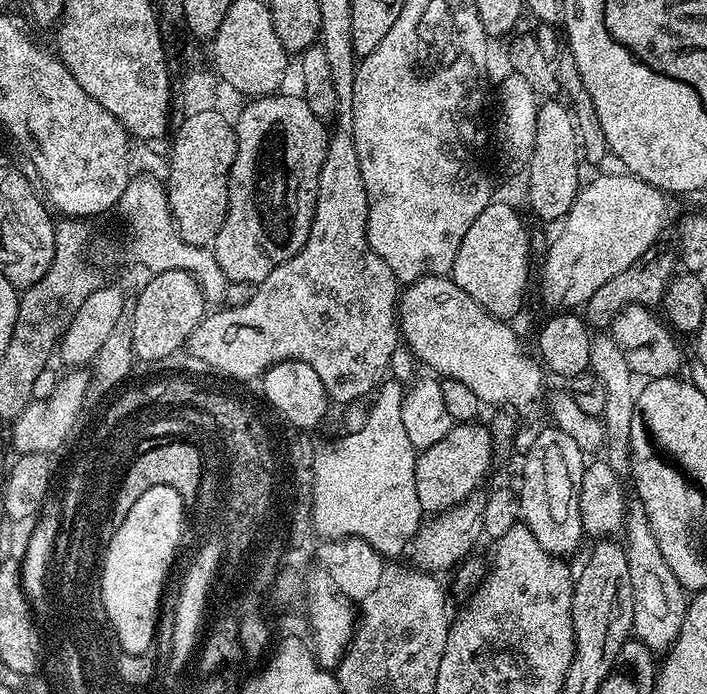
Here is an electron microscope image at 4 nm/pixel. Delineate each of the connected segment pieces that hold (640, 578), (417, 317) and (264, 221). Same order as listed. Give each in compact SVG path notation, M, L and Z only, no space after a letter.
M629 507L625 511L622 529L623 536L625 535L628 538L628 540L626 539L626 551L628 565L630 566L630 586L634 590L634 618L632 619L631 635L648 648L667 650L671 648L682 630L682 622L685 614L688 613L690 600L686 595L686 590L678 582L678 578L674 578L674 570L670 570L666 558L662 558L662 550L658 550L656 535L652 533L652 526L649 524L647 516L644 515L643 507L635 507Z
M447 275L424 276L421 280L411 281L408 288L398 296L398 332L408 343L408 348L428 368L433 368L435 375L440 378L448 377L462 382L477 395L477 398L485 405L507 405L517 417L528 416L536 408L540 400L544 376L546 372L535 359L524 353L516 332L511 328L509 321L497 318L486 311L470 294L466 294Z
M273 94L270 96L261 96L247 101L248 104L240 112L240 117L235 117L234 127L236 129L236 157L234 166L228 175L228 209L226 210L226 222L222 222L222 230L218 230L216 239L212 241L210 250L216 256L218 266L222 274L230 282L250 282L251 284L260 284L270 274L270 270L277 268L282 262L292 260L302 250L306 238L310 234L310 226L314 218L316 209L316 199L318 198L318 178L322 174L322 162L326 158L328 149L329 129L324 129L325 121L310 110L310 106L304 101L303 95L284 96L285 94Z

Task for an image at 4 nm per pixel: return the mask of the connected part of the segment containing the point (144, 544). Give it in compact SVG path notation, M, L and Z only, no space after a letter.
M154 486L150 490L146 490L142 494L141 498L134 502L134 506L130 506L130 510L125 514L124 523L116 527L116 530L120 533L120 536L115 536L112 540L112 552L107 552L106 554L106 570L104 571L104 601L106 601L106 607L112 612L112 624L111 624L111 635L116 635L120 632L116 638L114 638L115 643L120 646L124 654L128 656L132 655L142 655L147 653L149 649L153 647L154 641L157 639L157 623L158 623L158 613L161 611L162 597L166 592L166 583L164 584L164 579L168 576L168 571L173 571L174 561L177 559L178 550L176 552L176 547L180 544L180 525L185 525L184 520L181 516L182 512L180 510L182 507L182 501L178 490L174 490L170 486Z

